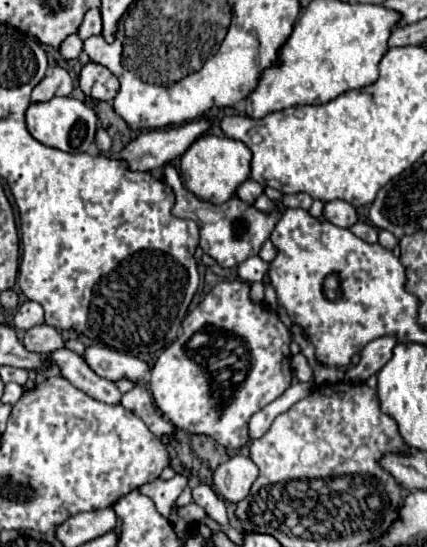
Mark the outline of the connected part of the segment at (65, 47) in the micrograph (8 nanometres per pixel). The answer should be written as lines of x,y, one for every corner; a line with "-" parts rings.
73,34
73,36
69,36
69,38
61,44
59,52
61,52
61,56
63,56
65,60
79,58
79,54
83,52
83,40
81,40
77,34

